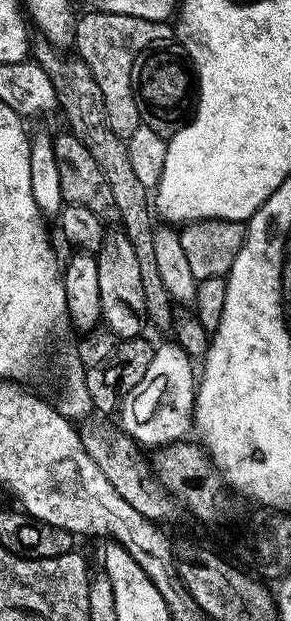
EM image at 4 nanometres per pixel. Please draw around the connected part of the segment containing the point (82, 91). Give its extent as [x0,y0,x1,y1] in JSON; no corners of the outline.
[32,41,175,332]

